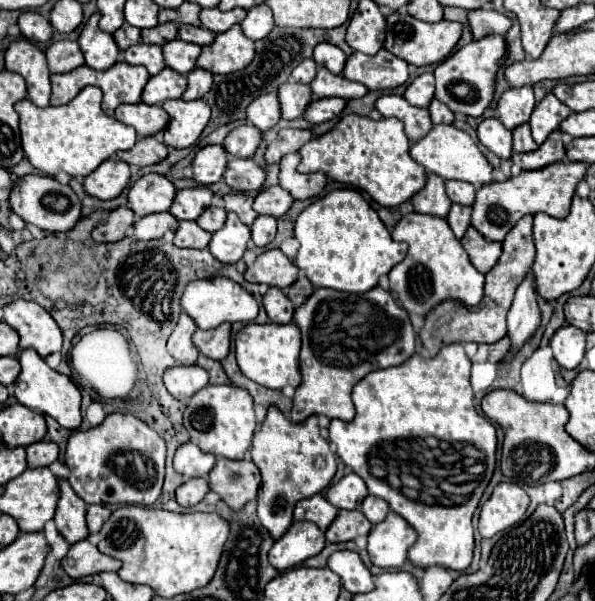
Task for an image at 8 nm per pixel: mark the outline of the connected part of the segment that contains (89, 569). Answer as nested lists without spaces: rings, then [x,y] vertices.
[[[83,540],[69,548],[69,554],[61,560],[61,566],[73,580],[79,580],[101,572],[117,572],[121,562],[101,554],[97,546],[93,546],[89,540]]]

